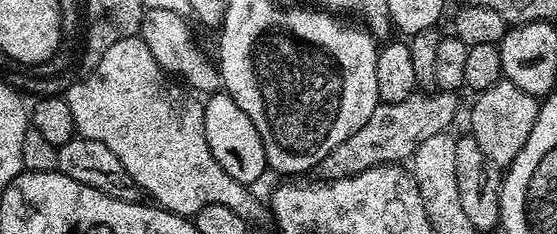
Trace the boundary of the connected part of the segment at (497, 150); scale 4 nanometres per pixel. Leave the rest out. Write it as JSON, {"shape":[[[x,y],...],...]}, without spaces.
{"shape":[[[500,78],[491,88],[477,92],[474,108],[470,111],[469,134],[488,157],[488,161],[499,169],[509,167],[510,163],[524,149],[524,141],[528,141],[528,133],[532,133],[532,125],[536,125],[536,117],[540,106],[539,100],[533,95],[524,93],[512,85],[512,81]]]}

